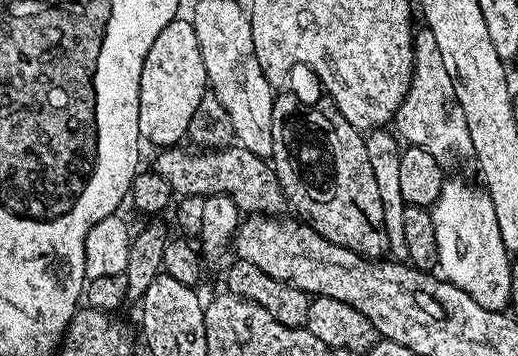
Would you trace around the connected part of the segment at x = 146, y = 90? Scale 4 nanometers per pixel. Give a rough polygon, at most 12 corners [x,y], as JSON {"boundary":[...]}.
{"boundary":[[193,21],[151,42],[139,78],[142,141],[180,145],[206,96]]}

